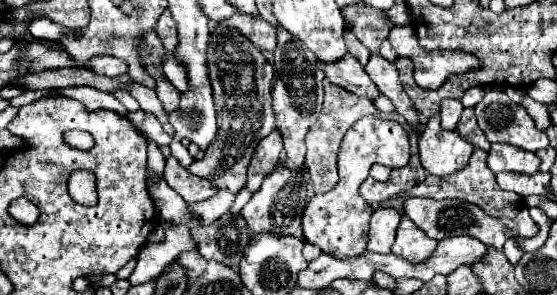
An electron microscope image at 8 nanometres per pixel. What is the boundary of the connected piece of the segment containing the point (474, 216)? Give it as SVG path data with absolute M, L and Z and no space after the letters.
M411 197L411 199L405 199L405 213L431 239L441 241L447 235L469 235L469 237L475 237L475 239L483 241L485 245L489 245L493 249L499 249L499 251L503 251L503 245L505 245L507 239L511 239L515 235L535 237L537 231L539 231L539 227L531 219L527 207L521 209L515 219L507 219L507 217L491 217L491 215L485 215L485 211L481 211L477 205L467 203L467 201L455 201L455 199L435 201L435 199Z

